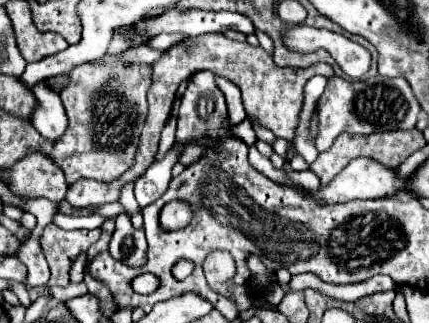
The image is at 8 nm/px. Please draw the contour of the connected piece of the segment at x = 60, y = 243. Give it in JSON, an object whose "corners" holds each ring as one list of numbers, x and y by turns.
{"corners":[[47,225,41,235,41,247,51,269,49,285,67,287,69,285,67,261,75,261,77,255,87,253,87,249,95,245,99,237,101,237,101,229,63,231,57,225]]}

